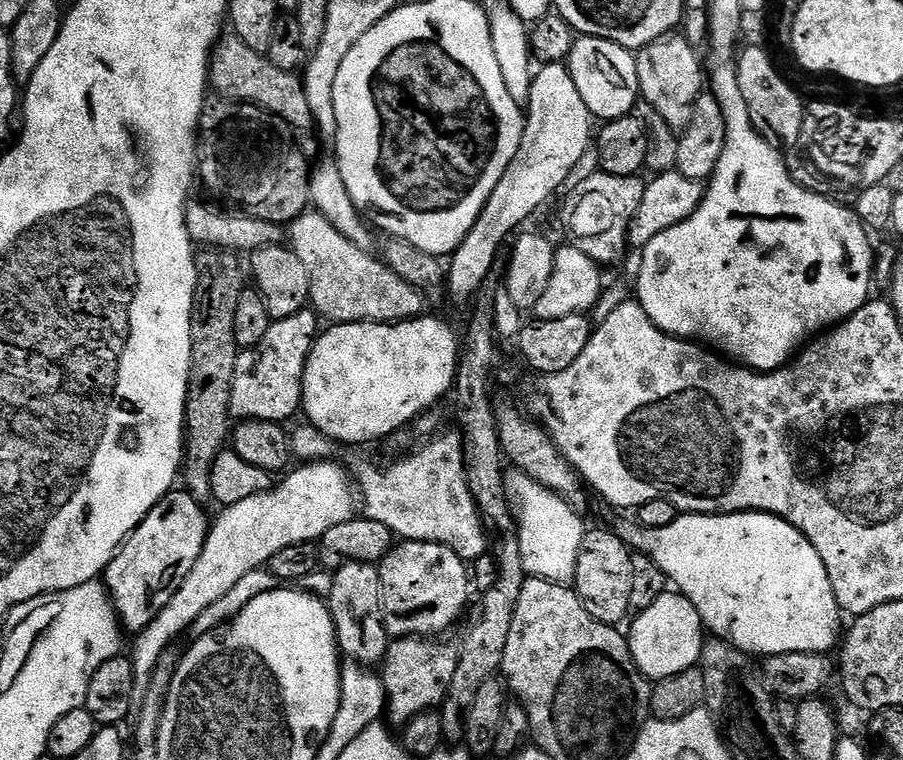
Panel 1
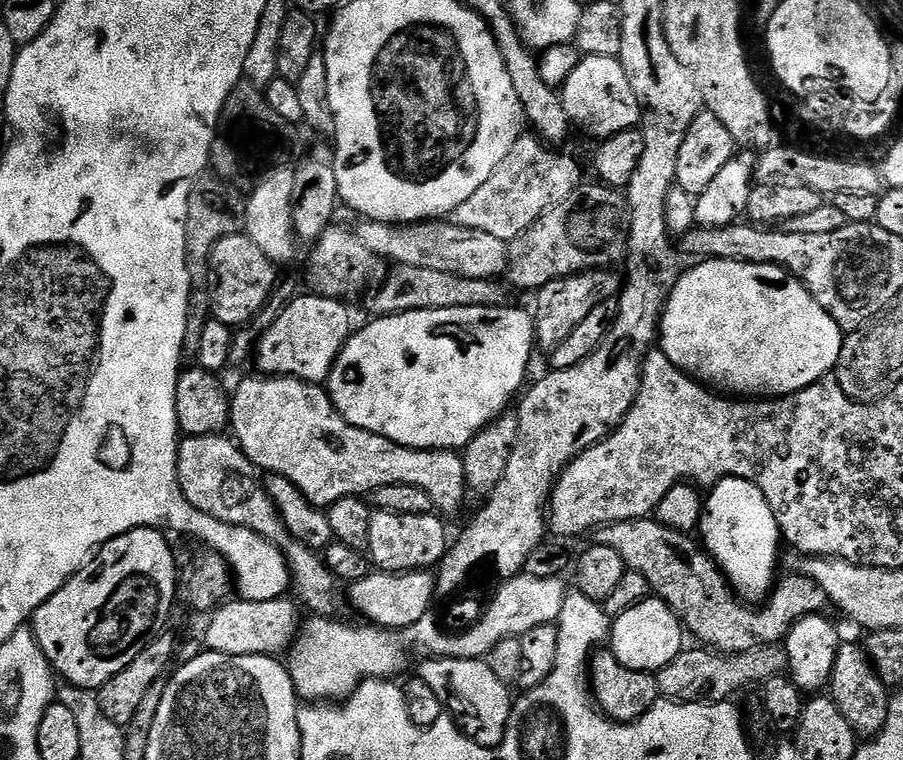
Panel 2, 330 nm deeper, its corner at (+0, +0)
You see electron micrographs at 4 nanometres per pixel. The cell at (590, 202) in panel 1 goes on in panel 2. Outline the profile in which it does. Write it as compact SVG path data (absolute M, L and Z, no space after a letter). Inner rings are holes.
M593 270L581 272L575 276L567 276L561 280L550 282L542 289L539 289L534 312L534 323L536 326L536 339L539 347L545 350L557 348L594 310L594 306L602 306L602 302L615 300L620 295L622 287L622 276L616 270Z

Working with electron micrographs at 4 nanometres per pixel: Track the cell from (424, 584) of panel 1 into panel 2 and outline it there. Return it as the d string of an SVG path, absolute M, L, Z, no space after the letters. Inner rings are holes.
M373 511L366 549L381 572L422 572L439 565L450 547L448 528L436 514L390 514Z

